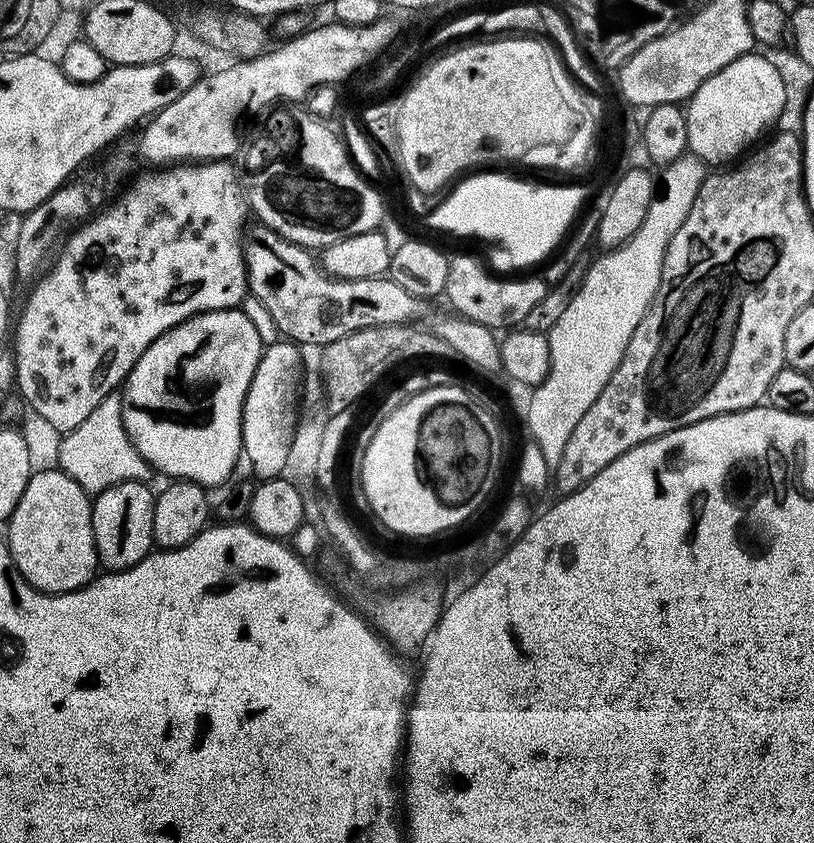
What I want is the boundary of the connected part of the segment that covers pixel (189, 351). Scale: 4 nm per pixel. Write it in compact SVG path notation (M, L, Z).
M239 307L200 312L162 334L134 362L122 385L120 409L130 442L157 473L194 481L205 488L224 483L242 454L241 414L251 378L257 370L262 343L257 321Z

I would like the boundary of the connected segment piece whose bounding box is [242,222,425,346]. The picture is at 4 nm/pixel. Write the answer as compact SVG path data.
M265 224L253 225L242 237L248 291L251 299L262 302L262 306L270 310L270 321L276 324L281 337L300 346L323 346L363 328L408 324L423 314L425 301L410 294L410 290L402 290L398 282L379 276L361 280L329 276L309 249L291 244Z

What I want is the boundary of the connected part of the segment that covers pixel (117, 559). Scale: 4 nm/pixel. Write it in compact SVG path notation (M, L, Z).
M127 480L95 493L92 500L92 525L97 561L107 571L125 572L142 562L153 551L154 506L156 497L147 483Z

